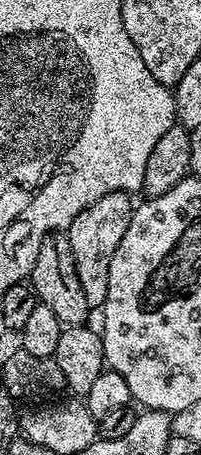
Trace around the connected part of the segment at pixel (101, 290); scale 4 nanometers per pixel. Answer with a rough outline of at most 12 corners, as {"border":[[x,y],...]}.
{"border":[[126,192],[96,200],[68,227],[92,308],[134,215]]}

